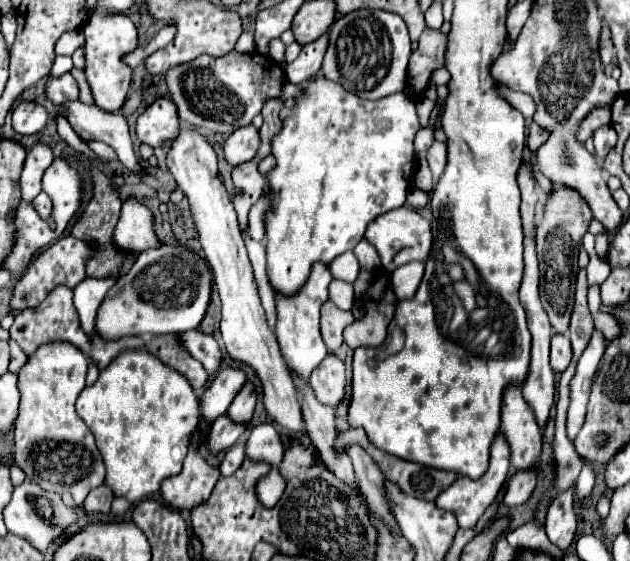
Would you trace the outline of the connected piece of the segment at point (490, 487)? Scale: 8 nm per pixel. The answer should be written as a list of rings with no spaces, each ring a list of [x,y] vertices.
[[[496,436],[496,440],[492,442],[492,452],[490,452],[490,466],[486,470],[486,474],[478,480],[472,480],[472,478],[466,478],[466,476],[460,476],[454,484],[450,484],[438,498],[436,498],[436,506],[442,508],[442,510],[448,510],[448,512],[454,512],[456,520],[458,520],[458,526],[460,528],[474,528],[476,522],[480,520],[480,516],[484,514],[484,510],[496,500],[496,494],[498,490],[502,488],[504,480],[506,480],[506,474],[508,474],[508,444],[504,444],[504,440],[500,440]]]

